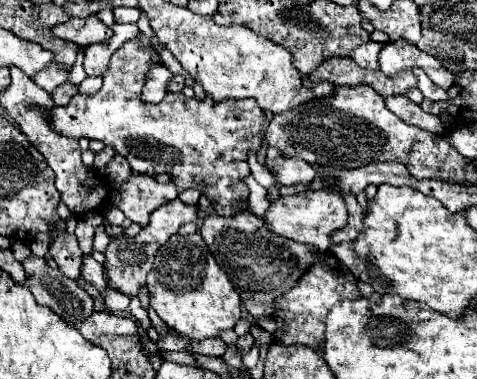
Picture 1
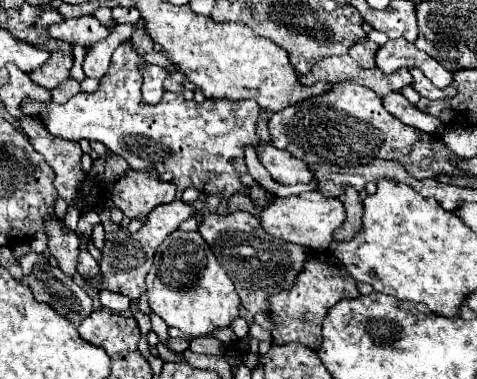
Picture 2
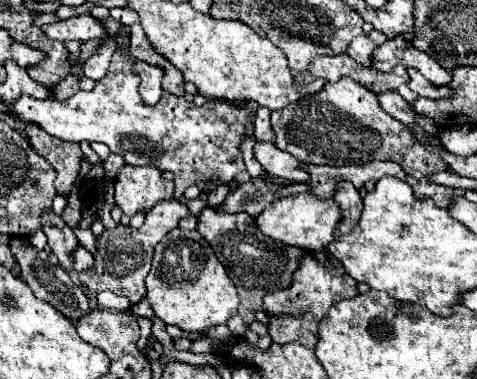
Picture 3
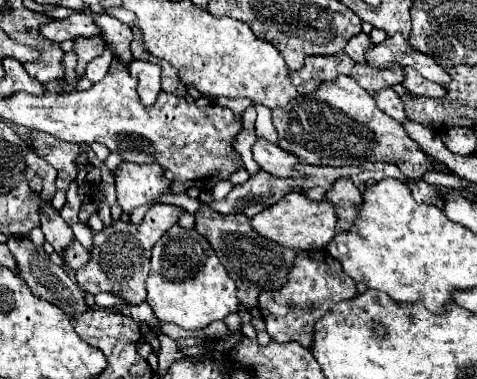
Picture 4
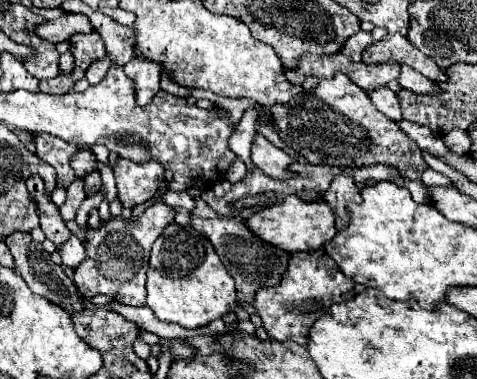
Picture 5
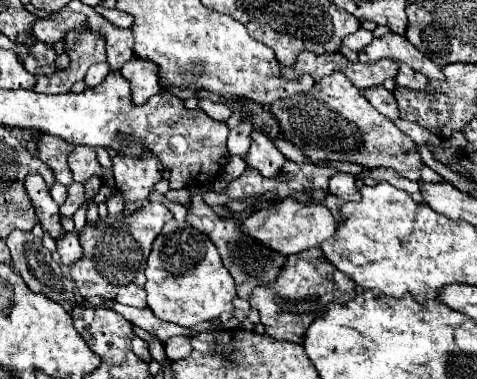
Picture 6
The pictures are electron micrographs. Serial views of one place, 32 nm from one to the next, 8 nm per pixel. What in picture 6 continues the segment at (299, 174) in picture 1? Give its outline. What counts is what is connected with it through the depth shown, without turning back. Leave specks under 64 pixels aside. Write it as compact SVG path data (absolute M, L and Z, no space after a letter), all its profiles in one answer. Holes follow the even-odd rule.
M252 130L250 134L252 144L248 154L244 156L246 166L258 170L262 176L266 178L274 178L280 174L282 164L286 162L286 158L282 156L282 152L272 144L272 140L268 140L266 136L262 136L260 132Z

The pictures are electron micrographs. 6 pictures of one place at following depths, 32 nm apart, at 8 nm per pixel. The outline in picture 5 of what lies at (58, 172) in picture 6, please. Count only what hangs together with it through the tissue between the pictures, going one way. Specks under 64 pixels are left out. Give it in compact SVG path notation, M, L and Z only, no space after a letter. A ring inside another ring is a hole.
M34 134L36 156L56 170L56 184L68 188L74 180L74 170L70 168L70 158L76 154L76 144L68 144L56 136Z

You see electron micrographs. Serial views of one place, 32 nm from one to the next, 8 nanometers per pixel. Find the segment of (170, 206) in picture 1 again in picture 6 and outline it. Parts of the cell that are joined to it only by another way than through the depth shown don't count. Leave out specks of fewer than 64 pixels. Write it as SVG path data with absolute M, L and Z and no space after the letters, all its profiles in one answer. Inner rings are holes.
M144 204L132 214L120 216L106 216L100 218L96 224L86 222L80 232L80 246L84 256L70 264L70 278L76 284L76 290L84 296L100 296L104 300L116 300L128 306L146 306L146 292L144 292L144 268L146 258L152 248L154 238L160 234L162 226L172 220L172 212L164 204Z

